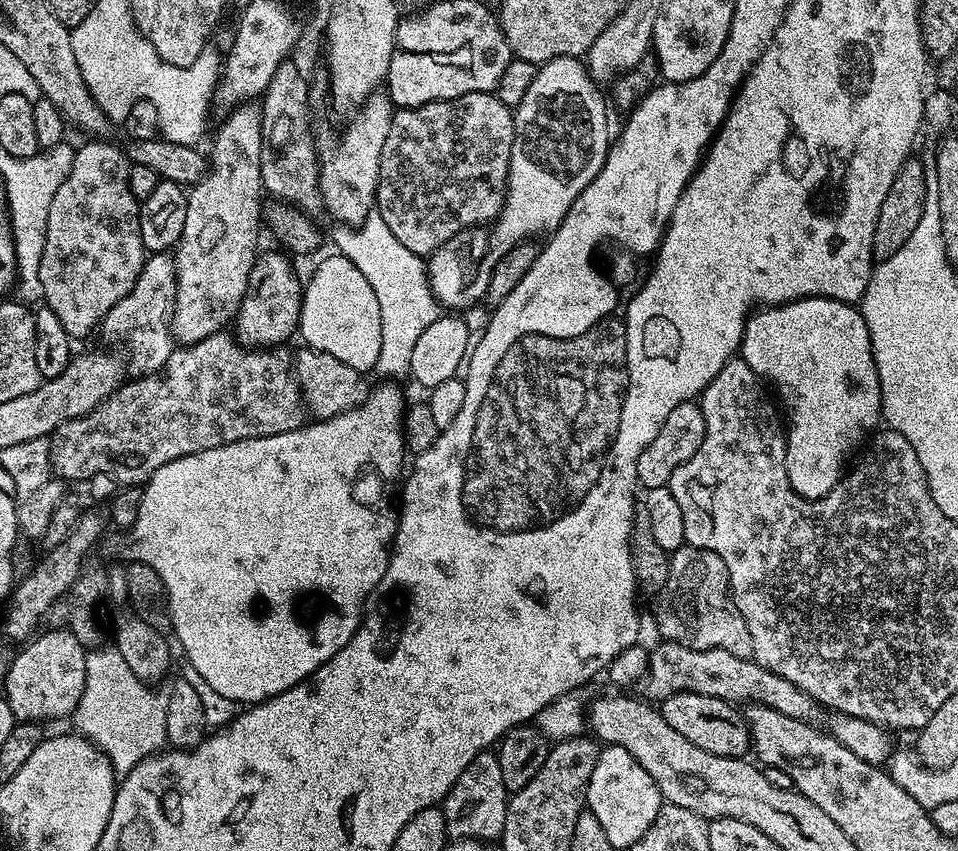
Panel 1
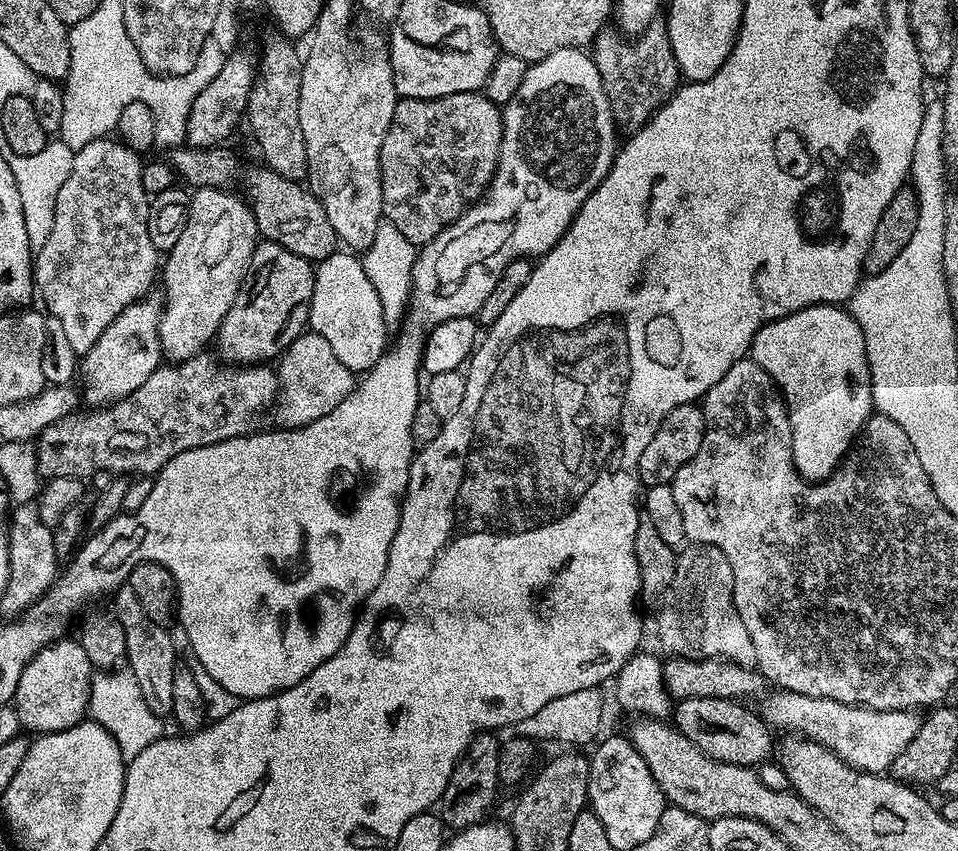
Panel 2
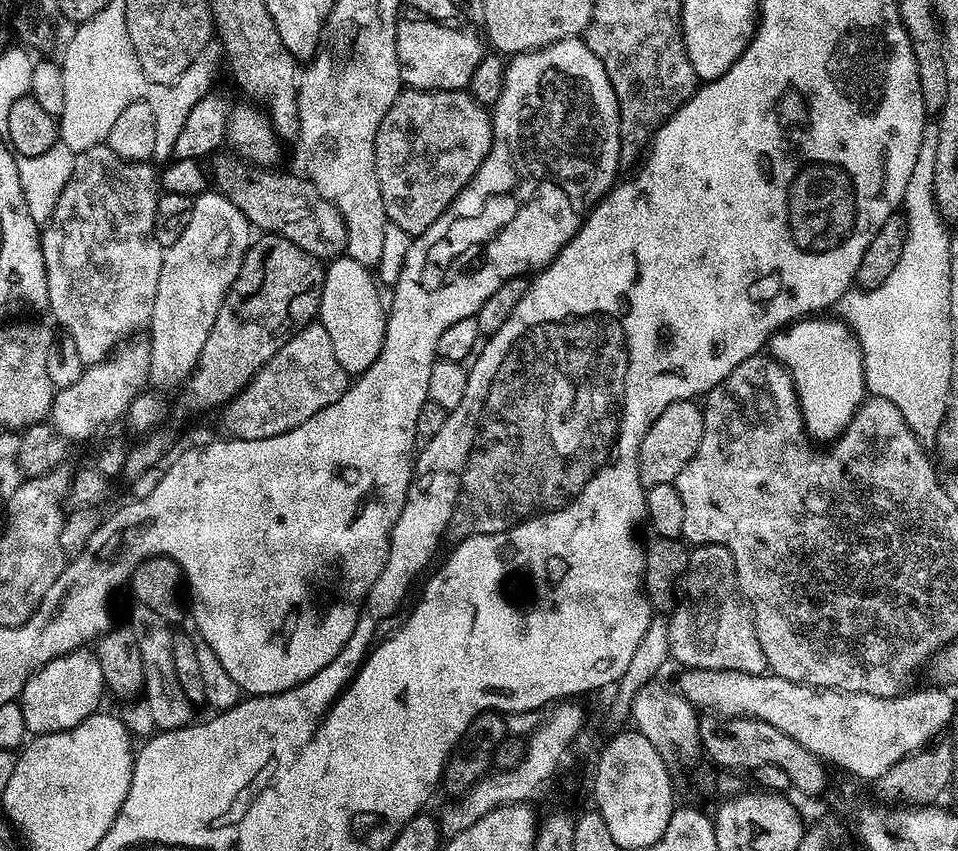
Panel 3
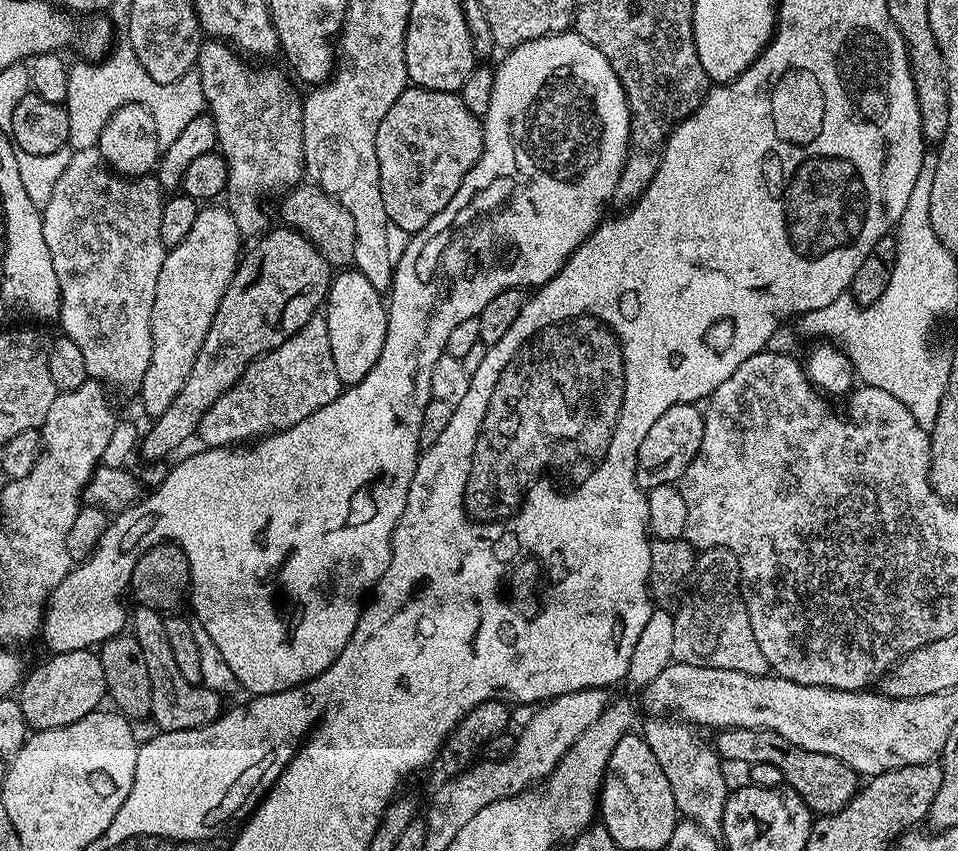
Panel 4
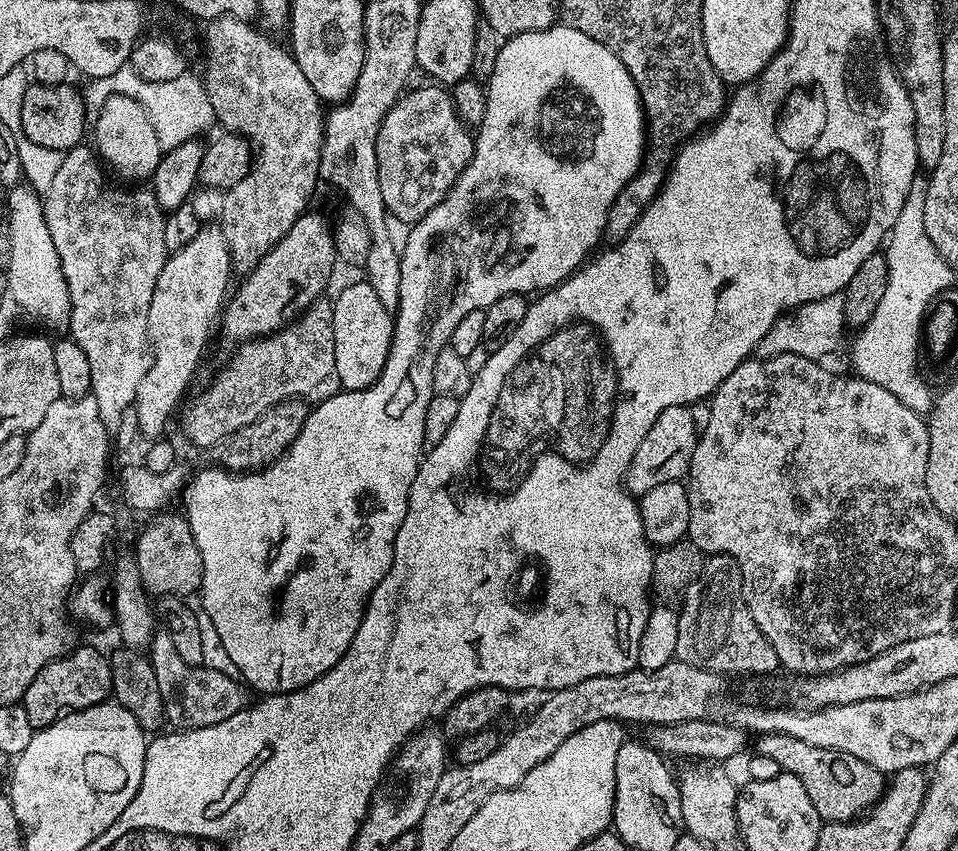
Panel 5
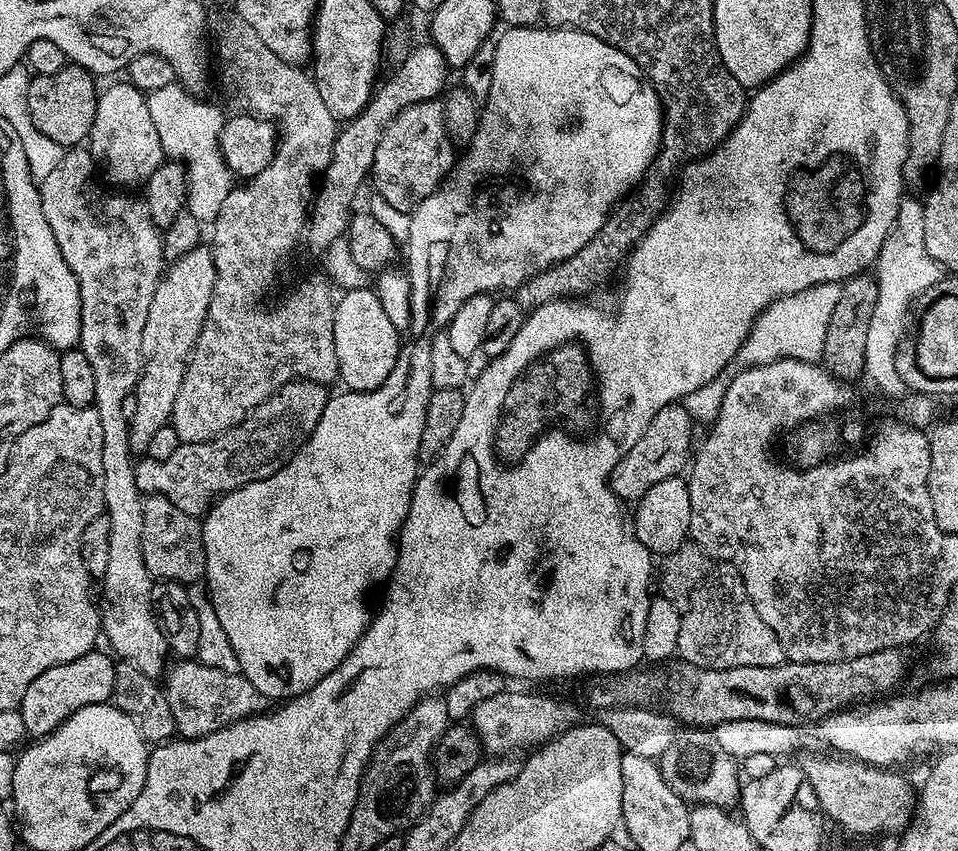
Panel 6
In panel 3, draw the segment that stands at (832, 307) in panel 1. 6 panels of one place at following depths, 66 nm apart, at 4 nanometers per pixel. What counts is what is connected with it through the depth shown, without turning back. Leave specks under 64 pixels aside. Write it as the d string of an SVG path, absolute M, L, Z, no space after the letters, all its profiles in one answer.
M813 314L781 328L772 335L766 348L790 374L796 397L804 415L804 429L815 441L834 442L850 426L854 414L866 399L864 359L860 343L843 319L831 320L828 314Z

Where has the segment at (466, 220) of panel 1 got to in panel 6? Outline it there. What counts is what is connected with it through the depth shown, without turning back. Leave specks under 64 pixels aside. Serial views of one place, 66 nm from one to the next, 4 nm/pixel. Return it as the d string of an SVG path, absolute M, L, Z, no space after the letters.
M439 99L418 102L414 106L406 106L392 119L390 126L382 134L382 142L378 142L378 150L374 150L374 162L370 173L371 183L376 183L375 195L386 198L390 206L397 210L411 213L423 200L430 198L437 188L448 179L458 160L458 148L448 137L448 127L444 121L444 105Z

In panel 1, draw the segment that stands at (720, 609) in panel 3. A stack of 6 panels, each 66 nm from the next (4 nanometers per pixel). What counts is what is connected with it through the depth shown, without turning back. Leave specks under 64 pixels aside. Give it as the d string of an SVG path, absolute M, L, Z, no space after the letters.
M685 546L679 548L670 556L670 578L666 578L666 586L655 593L656 600L656 628L660 631L661 641L669 640L678 642L682 646L690 646L690 650L730 650L730 654L739 656L752 656L752 643L750 642L750 630L746 630L746 618L734 606L732 591L728 588L728 575L726 574L726 562L718 558L710 550Z

